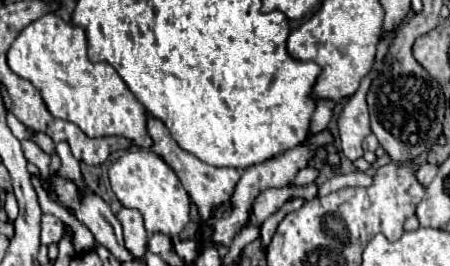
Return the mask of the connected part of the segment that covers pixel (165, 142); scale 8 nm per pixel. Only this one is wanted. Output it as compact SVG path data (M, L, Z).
M148 116L146 120L146 128L148 128L148 136L152 138L152 152L162 156L162 160L178 174L182 186L186 188L190 200L198 206L200 214L202 214L202 220L206 220L206 216L210 216L212 208L230 200L232 192L234 192L234 184L238 182L240 178L240 172L234 170L234 168L216 168L216 166L210 166L210 164L204 164L202 160L198 160L194 154L182 150L176 140L170 136L168 128L154 116Z

